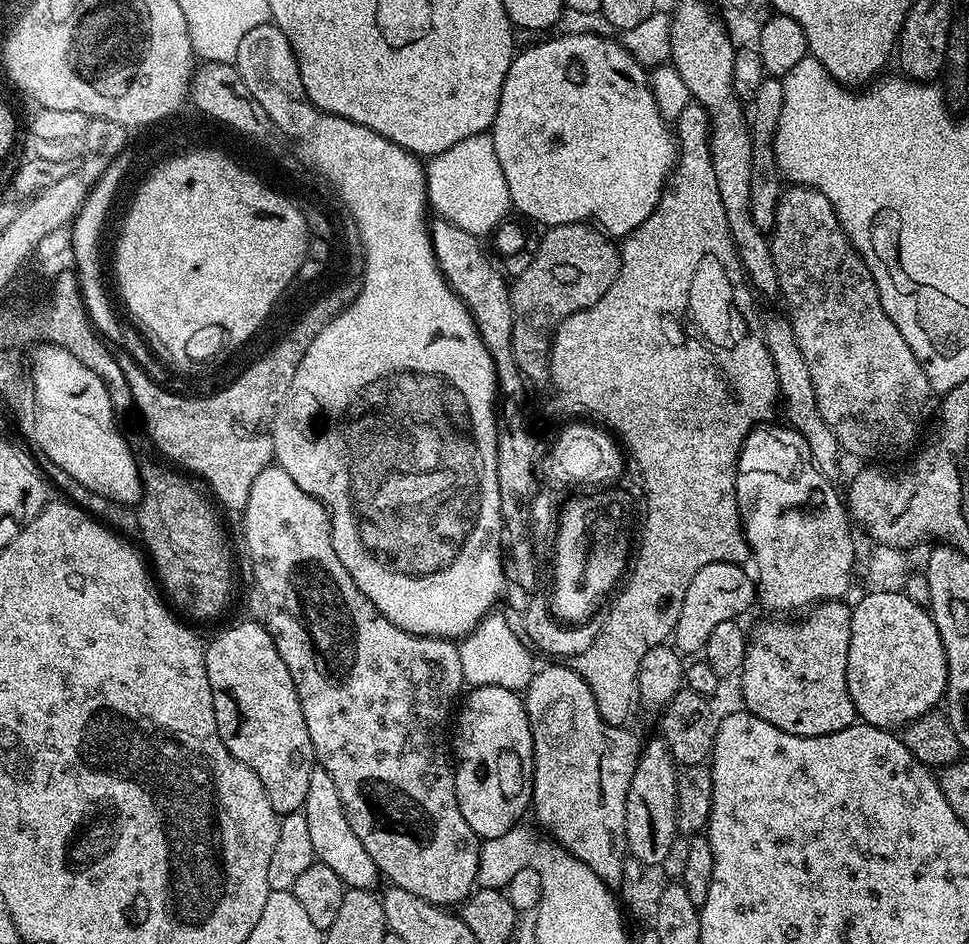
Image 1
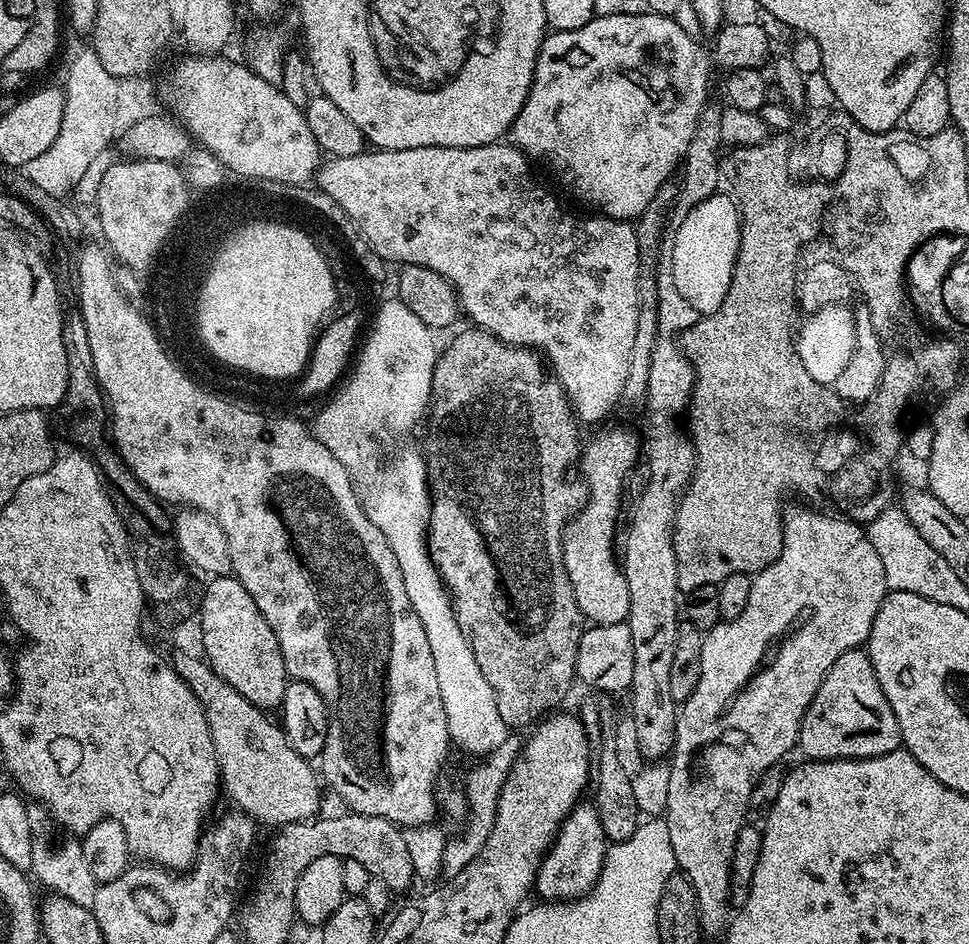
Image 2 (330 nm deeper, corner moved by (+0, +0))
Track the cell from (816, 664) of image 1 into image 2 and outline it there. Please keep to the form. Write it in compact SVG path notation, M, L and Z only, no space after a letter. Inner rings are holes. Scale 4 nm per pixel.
M863 647L846 650L822 678L822 686L818 686L818 694L814 694L814 702L810 702L802 718L799 751L804 751L808 760L861 760L890 754L901 744L898 718L894 718L890 702L886 702L886 694L882 694L882 686L878 686L878 674L874 674L867 651Z

